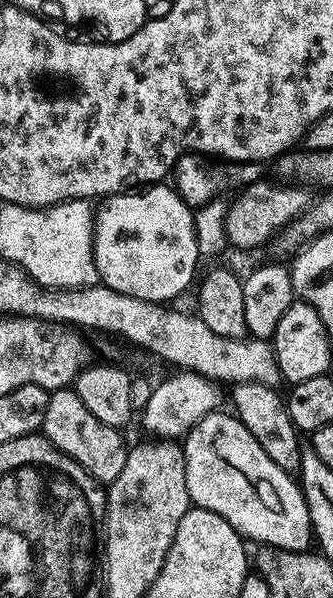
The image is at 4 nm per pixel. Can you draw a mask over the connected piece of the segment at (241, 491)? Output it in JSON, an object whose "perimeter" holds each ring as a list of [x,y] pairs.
{"perimeter":[[[223,412],[208,413],[185,437],[183,466],[192,506],[221,515],[248,542],[261,541],[272,549],[306,550],[313,534],[300,484],[261,451],[261,443],[253,439],[238,416]]]}

